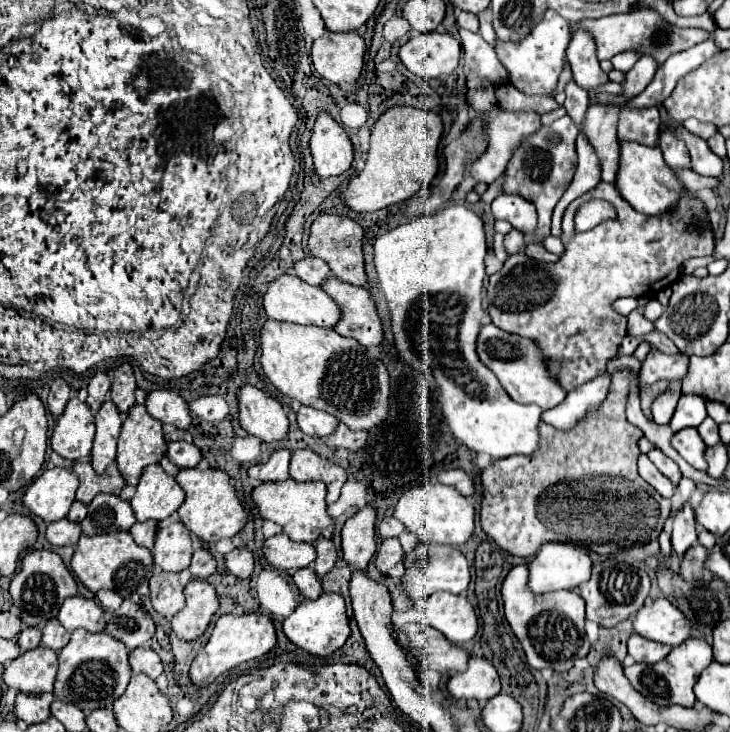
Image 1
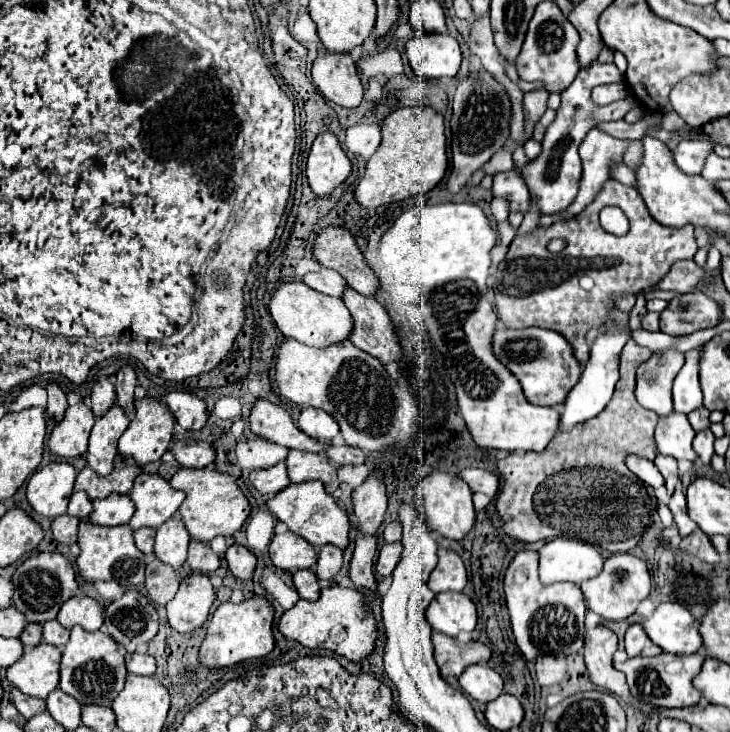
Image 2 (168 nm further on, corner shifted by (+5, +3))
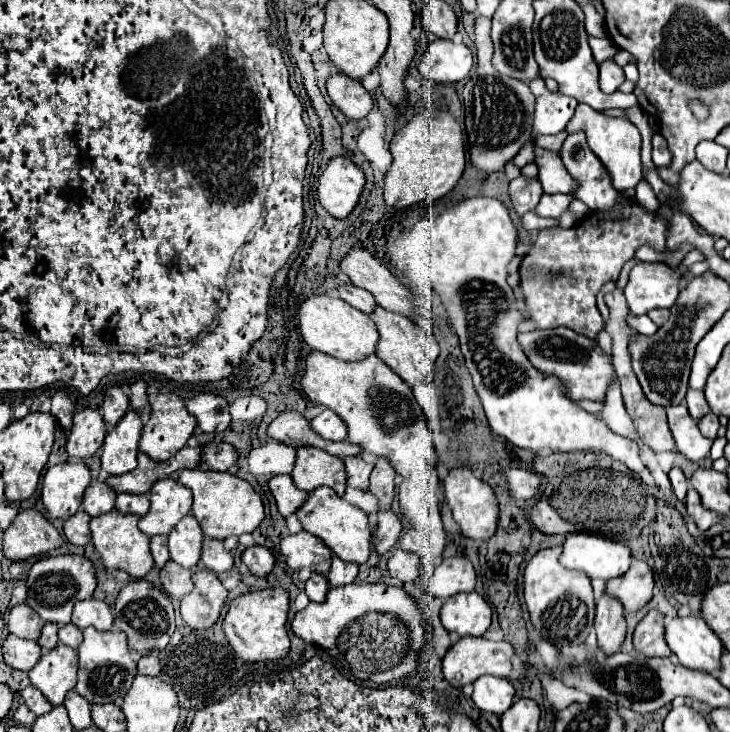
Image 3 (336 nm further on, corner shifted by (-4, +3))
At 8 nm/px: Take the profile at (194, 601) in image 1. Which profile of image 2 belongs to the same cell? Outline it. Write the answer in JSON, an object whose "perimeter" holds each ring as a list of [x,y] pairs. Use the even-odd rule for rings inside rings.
{"perimeter":[[[195,572],[191,576],[185,576],[175,598],[165,606],[171,628],[183,634],[201,628],[209,616],[213,600],[215,590],[207,574]]]}

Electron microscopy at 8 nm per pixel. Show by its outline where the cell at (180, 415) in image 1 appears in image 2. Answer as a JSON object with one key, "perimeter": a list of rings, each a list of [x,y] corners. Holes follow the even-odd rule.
{"perimeter":[[[169,392],[165,396],[177,424],[185,430],[201,430],[207,422],[207,404],[191,392]]]}

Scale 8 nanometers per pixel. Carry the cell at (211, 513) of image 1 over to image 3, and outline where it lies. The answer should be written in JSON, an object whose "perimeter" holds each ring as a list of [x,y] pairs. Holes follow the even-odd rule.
{"perimeter":[[[194,468],[194,470],[182,470],[178,482],[192,490],[194,494],[192,514],[196,516],[204,536],[208,538],[224,540],[226,536],[240,536],[244,532],[254,532],[258,524],[264,520],[264,506],[260,496],[246,480],[234,474]]]}

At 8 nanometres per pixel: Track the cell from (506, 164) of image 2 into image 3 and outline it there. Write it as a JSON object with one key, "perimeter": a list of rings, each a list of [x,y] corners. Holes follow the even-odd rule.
{"perimeter":[[[538,76],[528,82],[536,106],[534,106],[534,124],[532,124],[532,140],[527,144],[534,144],[534,136],[540,134],[558,134],[566,128],[568,120],[574,114],[578,102],[570,96],[562,96],[560,92],[548,92],[544,80]]]}

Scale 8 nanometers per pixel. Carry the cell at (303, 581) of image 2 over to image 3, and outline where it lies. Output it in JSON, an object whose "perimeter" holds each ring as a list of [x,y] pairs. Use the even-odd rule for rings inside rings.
{"perimeter":[[[312,572],[312,576],[306,580],[304,592],[308,594],[308,598],[312,602],[322,602],[326,600],[326,592],[328,592],[328,580],[316,572]]]}

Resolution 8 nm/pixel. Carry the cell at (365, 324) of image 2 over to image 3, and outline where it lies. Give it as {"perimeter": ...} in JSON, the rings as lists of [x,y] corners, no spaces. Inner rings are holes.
{"perimeter":[[[376,306],[374,312],[370,312],[370,320],[376,324],[376,328],[380,332],[376,356],[380,360],[384,360],[406,384],[410,384],[410,386],[428,384],[432,380],[434,364],[438,358],[438,344],[432,338],[432,334],[420,330],[410,318],[384,310],[382,306]]]}

